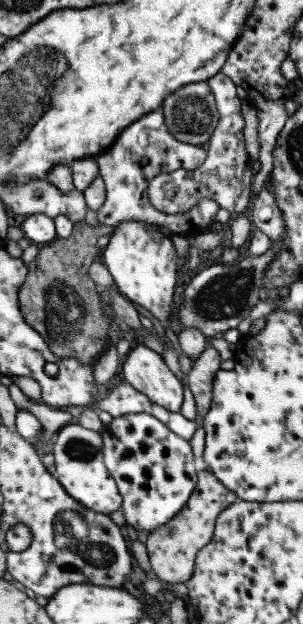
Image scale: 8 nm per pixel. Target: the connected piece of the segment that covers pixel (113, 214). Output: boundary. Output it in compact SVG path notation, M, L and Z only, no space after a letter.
M159 110L142 115L138 121L122 130L106 151L93 159L105 189L104 201L95 211L97 223L114 227L126 220L146 222L166 227L171 234L183 237L194 237L202 231L210 231L210 225L215 221L214 215L219 209L212 200L199 199L189 210L174 215L156 211L146 194L148 182L155 175L175 169L194 169L205 160L205 155L204 146L183 144L170 135Z

